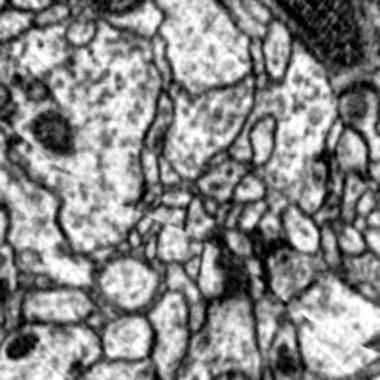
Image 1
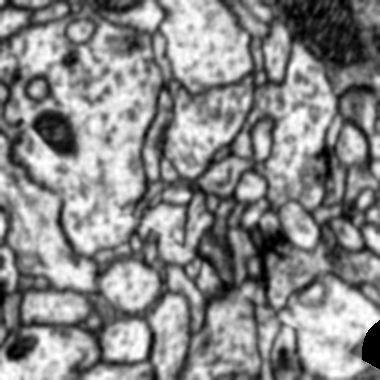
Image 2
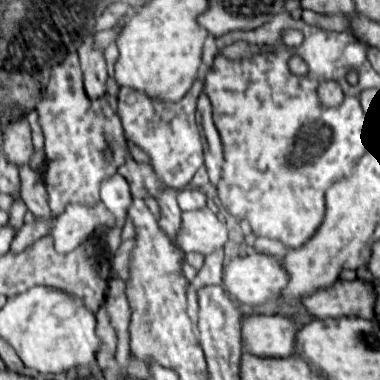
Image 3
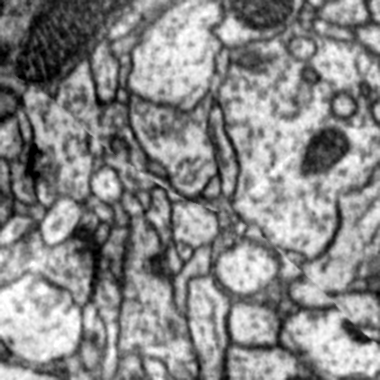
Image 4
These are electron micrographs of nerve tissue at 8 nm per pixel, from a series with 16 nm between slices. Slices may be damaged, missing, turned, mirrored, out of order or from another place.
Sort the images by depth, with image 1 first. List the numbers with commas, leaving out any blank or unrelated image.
1, 2, 4, 3

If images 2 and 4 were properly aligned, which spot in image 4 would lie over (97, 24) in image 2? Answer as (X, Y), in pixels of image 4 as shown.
(284, 41)

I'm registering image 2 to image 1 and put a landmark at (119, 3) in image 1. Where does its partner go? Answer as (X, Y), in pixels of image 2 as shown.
(118, 1)

